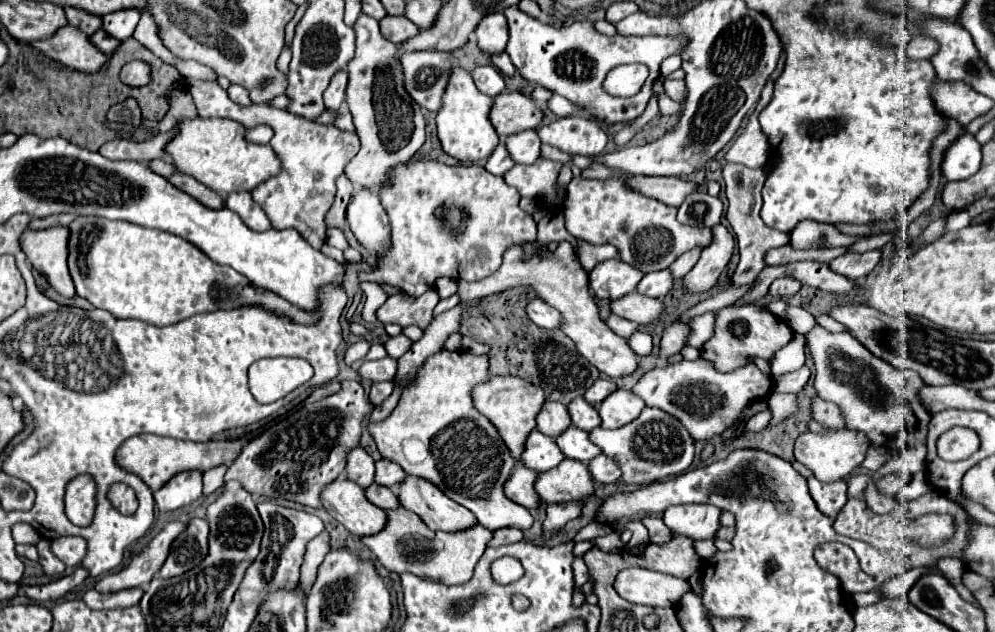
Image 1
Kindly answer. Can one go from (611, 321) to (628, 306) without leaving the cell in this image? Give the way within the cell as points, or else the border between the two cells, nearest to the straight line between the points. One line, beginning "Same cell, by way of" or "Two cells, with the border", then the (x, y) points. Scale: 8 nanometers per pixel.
Two cells, with the border (612, 314), (615, 314), (616, 316), (621, 316), (626, 320), (637, 322), (639, 325)

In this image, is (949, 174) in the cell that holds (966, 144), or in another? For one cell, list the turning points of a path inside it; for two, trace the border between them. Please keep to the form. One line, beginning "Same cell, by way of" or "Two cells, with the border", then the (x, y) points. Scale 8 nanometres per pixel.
Same cell, by way of (956, 159)

